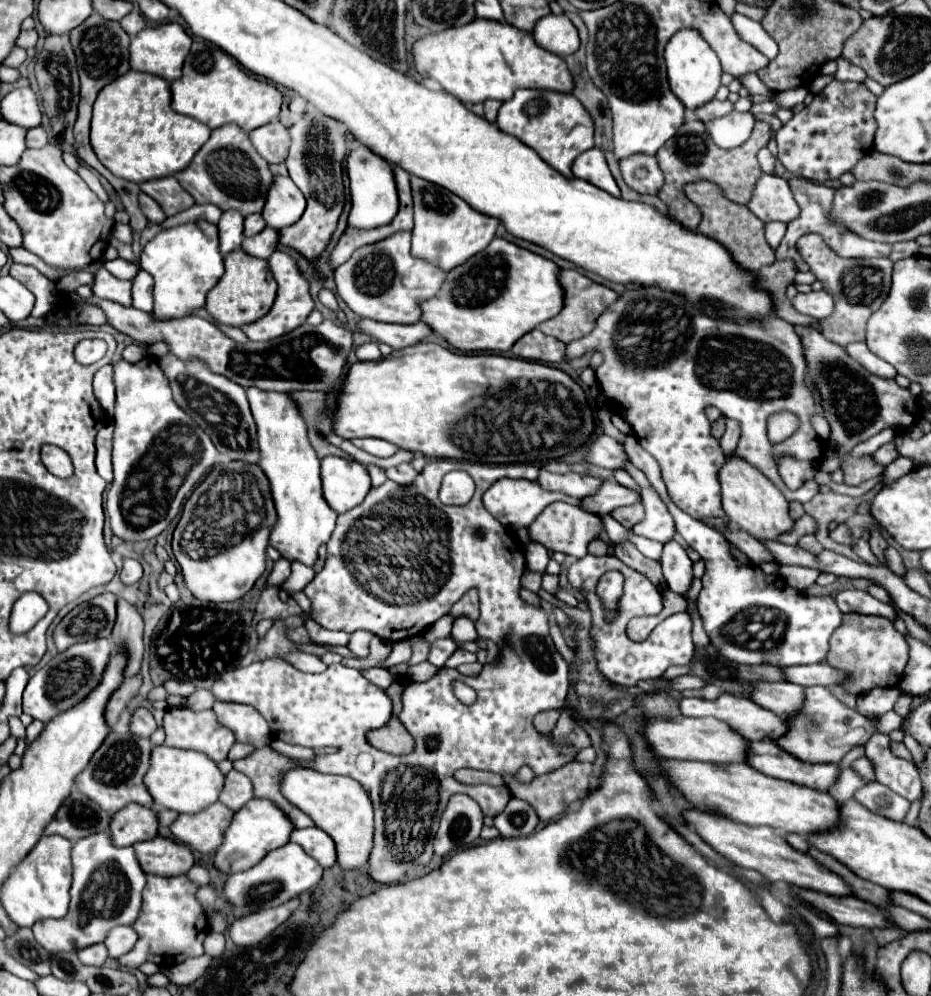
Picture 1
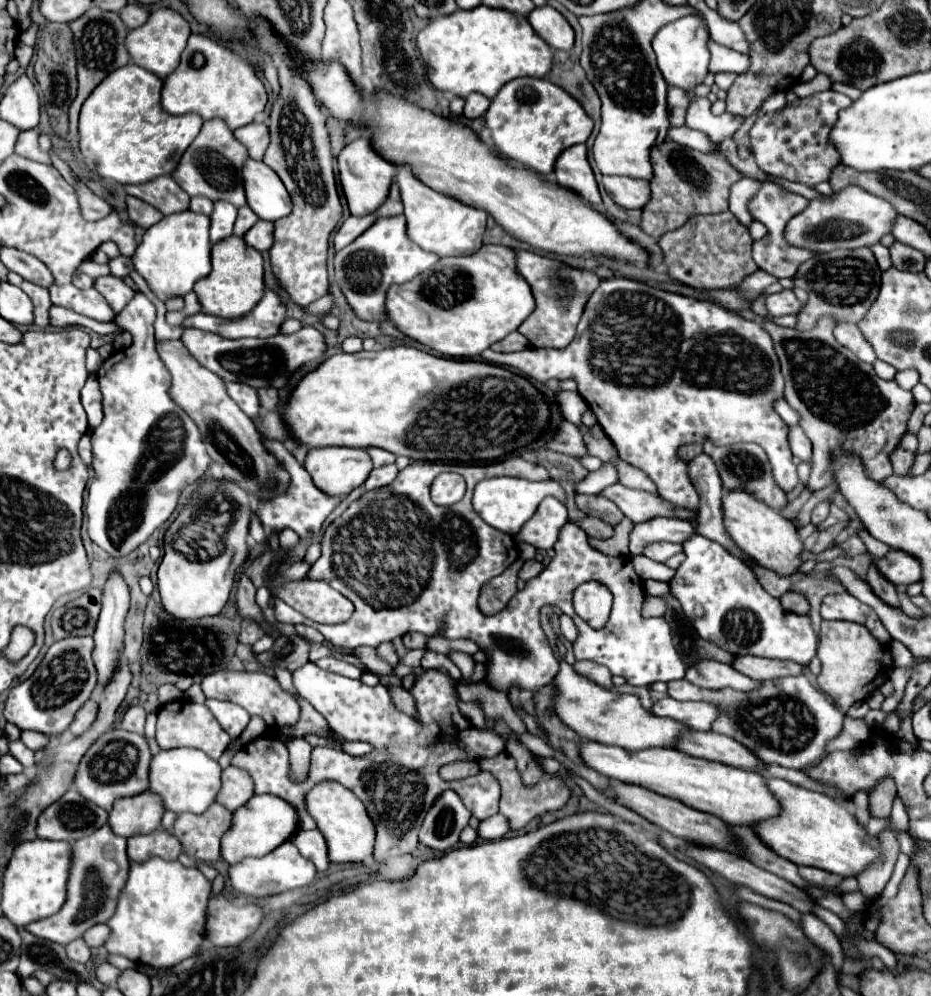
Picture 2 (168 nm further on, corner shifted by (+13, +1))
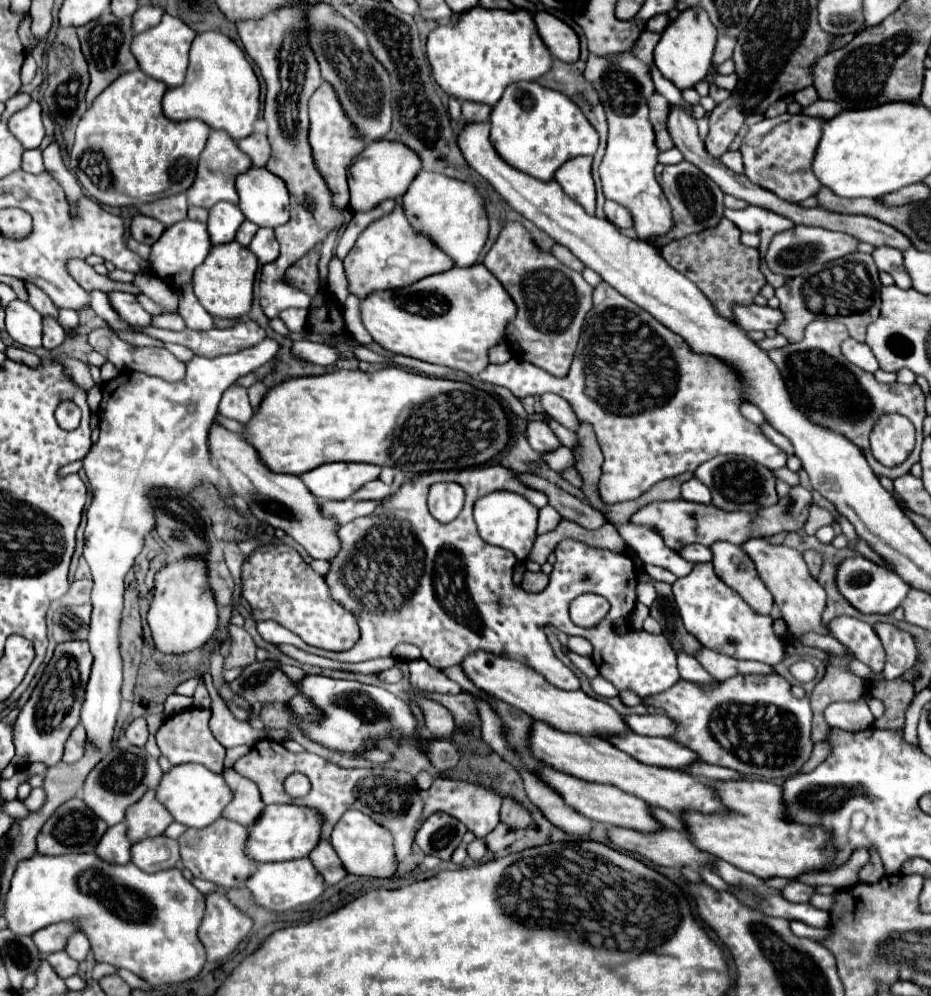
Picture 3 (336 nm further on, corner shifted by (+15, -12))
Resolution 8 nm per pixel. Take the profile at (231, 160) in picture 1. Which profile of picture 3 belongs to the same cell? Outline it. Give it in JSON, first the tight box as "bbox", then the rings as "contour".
{"bbox":[185,130,251,208],"contour":[[[211,130],[209,140],[205,144],[205,150],[199,156],[197,162],[197,172],[195,172],[195,180],[191,184],[191,188],[185,192],[187,194],[187,202],[191,206],[201,206],[201,208],[211,208],[217,202],[231,202],[237,204],[237,192],[235,192],[235,176],[249,170],[251,168],[251,160],[247,154],[243,154],[237,146],[237,142],[233,142],[233,138],[229,138],[229,134],[225,134],[223,130]]]}

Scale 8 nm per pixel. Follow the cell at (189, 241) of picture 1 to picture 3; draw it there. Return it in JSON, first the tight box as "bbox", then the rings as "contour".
{"bbox":[149,220,211,288],"contour":[[[181,220],[169,226],[161,234],[161,238],[151,244],[151,254],[149,254],[151,272],[163,282],[167,282],[171,288],[183,288],[193,280],[195,268],[199,268],[201,262],[205,262],[209,250],[211,250],[211,240],[209,240],[207,226],[193,220]]]}

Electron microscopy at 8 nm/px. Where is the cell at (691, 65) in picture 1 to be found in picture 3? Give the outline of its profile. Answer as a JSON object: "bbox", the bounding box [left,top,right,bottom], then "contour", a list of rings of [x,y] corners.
{"bbox":[655,6,717,90],"contour":[[[699,6],[687,8],[679,14],[679,18],[669,22],[665,32],[661,34],[661,40],[655,46],[655,66],[679,90],[693,88],[697,82],[705,80],[705,76],[709,74],[709,68],[713,64],[715,38],[717,38],[717,30],[711,24],[705,10],[701,10]]]}

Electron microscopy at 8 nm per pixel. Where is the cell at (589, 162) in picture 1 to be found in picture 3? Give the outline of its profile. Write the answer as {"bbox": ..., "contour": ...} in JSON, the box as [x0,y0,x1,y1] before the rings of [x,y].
{"bbox":[555,156,595,214],"contour":[[[577,156],[567,160],[557,172],[555,180],[563,192],[579,202],[587,214],[595,214],[595,186],[591,178],[593,156]]]}

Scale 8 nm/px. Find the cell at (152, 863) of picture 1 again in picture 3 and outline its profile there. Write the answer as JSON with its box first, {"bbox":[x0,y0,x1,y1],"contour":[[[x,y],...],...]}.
{"bbox":[131,836,179,872],"contour":[[[167,836],[141,840],[131,846],[131,862],[143,872],[169,870],[179,860],[179,844]]]}

